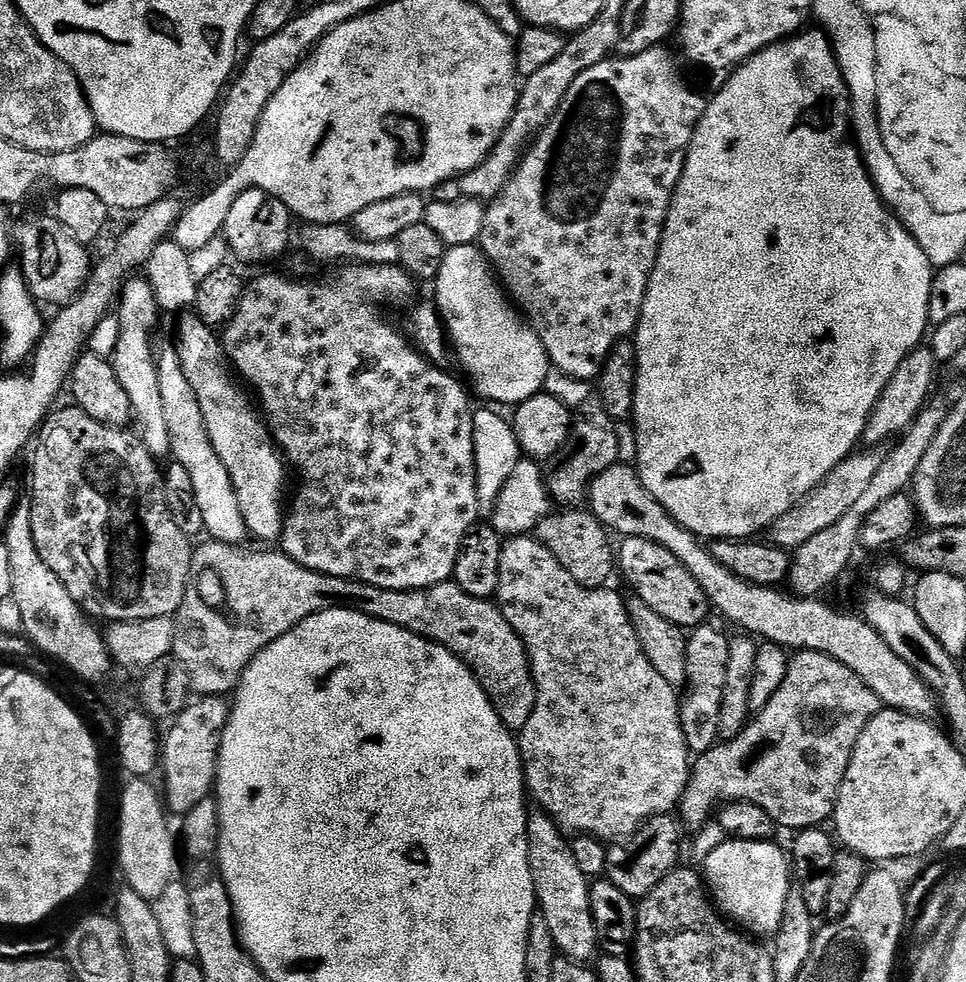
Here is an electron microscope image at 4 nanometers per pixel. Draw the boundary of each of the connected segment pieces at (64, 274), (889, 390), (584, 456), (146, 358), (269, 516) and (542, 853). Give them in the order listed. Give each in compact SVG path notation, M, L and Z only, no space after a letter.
M55 215L36 216L33 220L24 220L20 225L18 223L14 228L14 244L18 249L20 247L20 262L18 268L24 273L25 282L32 293L35 301L41 305L56 304L63 306L79 296L80 291L84 289L88 282L88 277L92 274L94 267L93 257L88 257L89 249L85 245L77 242L66 229L56 221Z
M928 346L918 347L910 354L906 354L906 358L902 358L902 366L898 366L898 370L894 370L894 378L886 382L886 390L882 390L866 422L863 439L865 445L884 446L888 444L886 442L891 436L896 438L907 432L933 395L932 387L936 384L936 368L938 368L938 362L932 357L932 349Z
M598 398L581 404L578 415L572 425L572 433L564 449L547 465L544 481L548 487L548 495L553 505L567 510L583 505L588 499L588 487L600 474L610 470L618 462L617 421L606 414L602 402Z
M133 278L124 283L118 312L119 308L120 333L116 336L116 349L110 353L114 374L118 374L118 382L122 382L126 398L130 398L134 424L137 424L135 427L146 450L150 450L150 454L157 458L171 457L170 430L166 427L166 410L162 410L162 389L158 383L158 366L152 344L152 331L162 317L162 311L147 278Z
M184 314L179 319L180 337L175 337L174 343L182 374L186 374L191 388L194 389L194 398L198 398L198 406L202 406L202 418L210 434L210 442L222 466L226 466L230 474L230 482L236 491L244 523L248 525L249 533L253 537L279 541L284 530L286 512L286 461L277 448L272 433L268 431L268 425L262 419L257 405L253 401L252 405L248 401L249 393L236 385L237 377L230 367L221 337L195 314Z
M543 810L529 813L527 857L530 861L531 877L534 878L538 912L546 918L546 926L550 926L550 934L556 943L557 953L568 956L571 960L577 960L580 964L595 961L600 944L594 915L591 914L589 894L591 881L580 871L572 845L565 833Z

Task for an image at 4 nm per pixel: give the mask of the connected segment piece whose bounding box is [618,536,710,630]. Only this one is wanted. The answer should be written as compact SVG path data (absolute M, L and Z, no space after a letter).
M623 537L618 544L618 572L633 588L635 599L646 602L654 614L662 614L666 622L674 622L679 628L691 630L699 628L709 619L710 605L702 586L694 582L694 574L662 546L646 538Z

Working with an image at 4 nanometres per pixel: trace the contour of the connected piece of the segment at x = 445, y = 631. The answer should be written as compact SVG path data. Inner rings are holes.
M211 538L205 541L205 544L197 543L192 554L184 601L174 617L176 629L171 651L171 655L189 675L191 691L197 697L227 697L235 693L246 666L250 666L252 659L266 646L270 646L272 640L282 638L282 634L294 630L294 626L314 614L331 608L349 608L358 614L366 614L375 620L410 630L453 652L476 675L509 732L518 734L526 722L530 722L530 714L534 714L536 705L536 683L532 677L532 664L528 660L528 648L492 600L474 598L455 582L414 590L379 588L366 582L334 578L303 568L280 550L243 552L243 547L234 544L224 544Z

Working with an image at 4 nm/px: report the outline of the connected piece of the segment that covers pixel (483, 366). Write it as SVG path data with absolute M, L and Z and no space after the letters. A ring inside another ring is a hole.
M476 244L448 248L436 275L434 287L434 303L444 322L447 339L454 349L454 356L460 359L461 366L472 375L471 387L474 392L476 387L476 392L482 399L493 400L492 404L496 406L515 406L537 396L544 387L550 369L548 355L532 325L517 311L513 301L506 295L492 265L484 257L484 252Z

